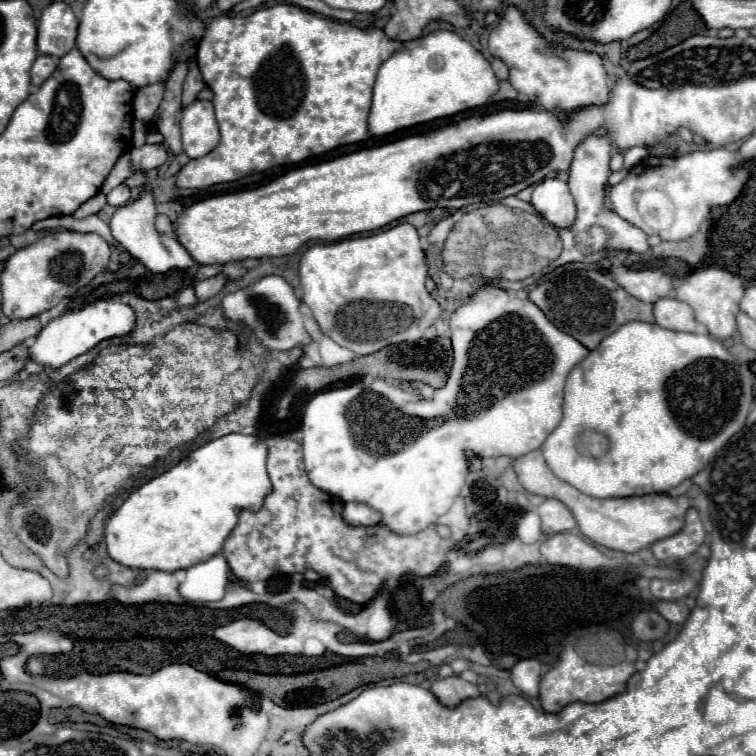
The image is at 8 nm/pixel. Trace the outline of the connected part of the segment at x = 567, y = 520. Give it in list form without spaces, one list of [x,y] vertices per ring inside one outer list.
[[[545,499],[537,507],[537,513],[541,517],[541,523],[545,523],[545,533],[563,533],[577,527],[573,513],[559,499]]]

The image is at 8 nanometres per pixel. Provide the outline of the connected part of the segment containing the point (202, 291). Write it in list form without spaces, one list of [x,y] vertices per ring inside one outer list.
[[[217,273],[215,277],[209,277],[209,279],[203,279],[203,281],[197,281],[195,283],[195,293],[199,297],[199,301],[205,301],[213,295],[217,295],[227,283],[227,277],[223,273]]]

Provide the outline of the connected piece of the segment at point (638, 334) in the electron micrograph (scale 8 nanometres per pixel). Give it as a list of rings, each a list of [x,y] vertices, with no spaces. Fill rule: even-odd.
[[[631,321],[607,335],[597,349],[571,369],[565,383],[563,421],[545,439],[541,453],[557,477],[591,497],[667,493],[667,489],[705,469],[729,443],[733,433],[745,425],[753,401],[753,383],[755,375],[749,365],[739,363],[721,341],[709,335],[679,333]],[[585,431],[599,433],[609,441],[609,449],[601,457],[589,457],[591,461],[585,461],[575,443],[575,437]]]

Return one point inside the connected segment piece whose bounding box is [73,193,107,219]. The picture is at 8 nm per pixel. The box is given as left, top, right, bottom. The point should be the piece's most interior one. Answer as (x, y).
(94, 205)

